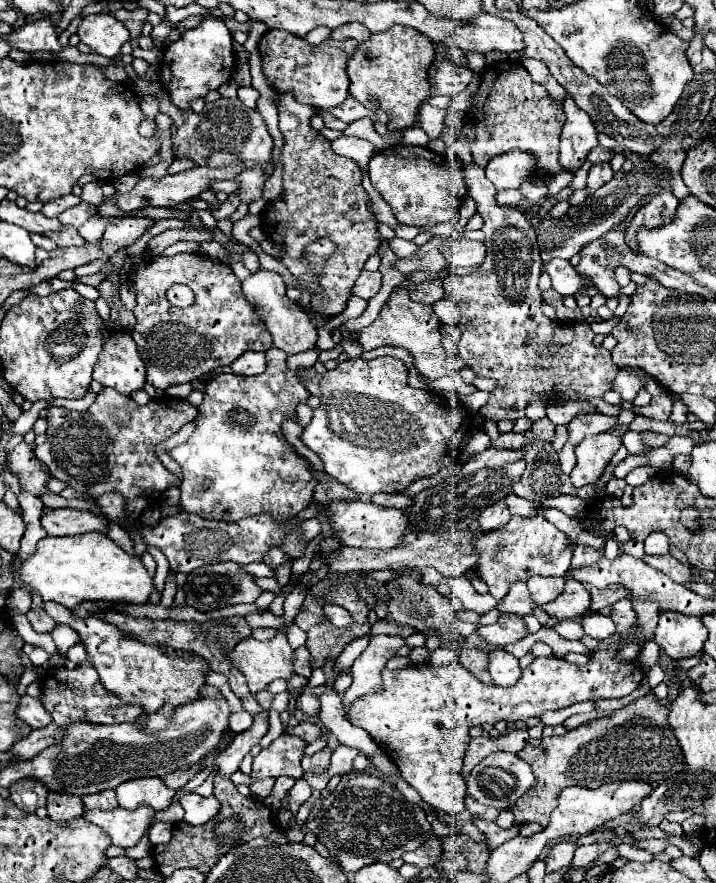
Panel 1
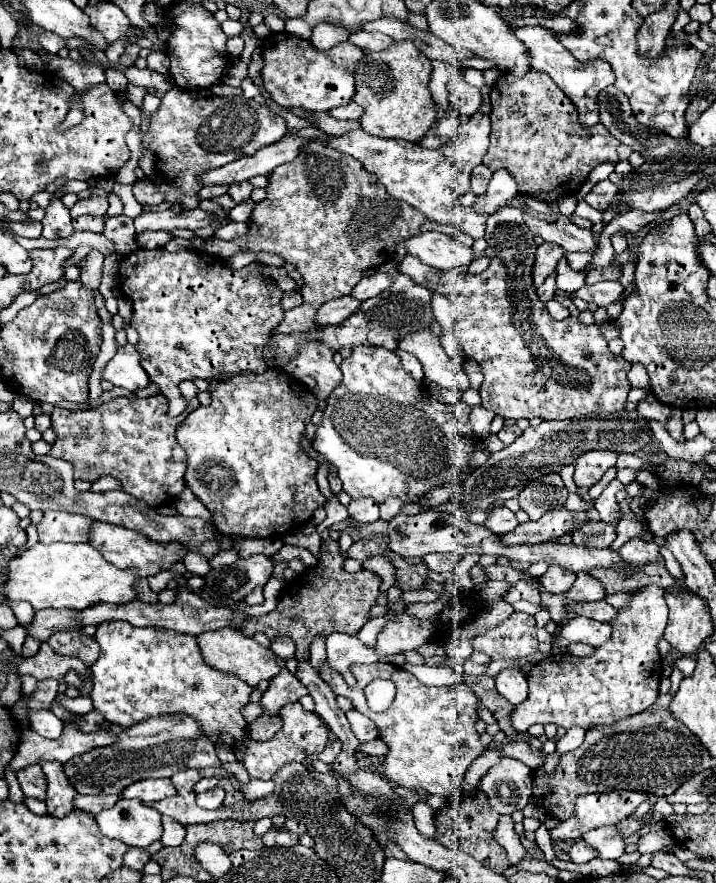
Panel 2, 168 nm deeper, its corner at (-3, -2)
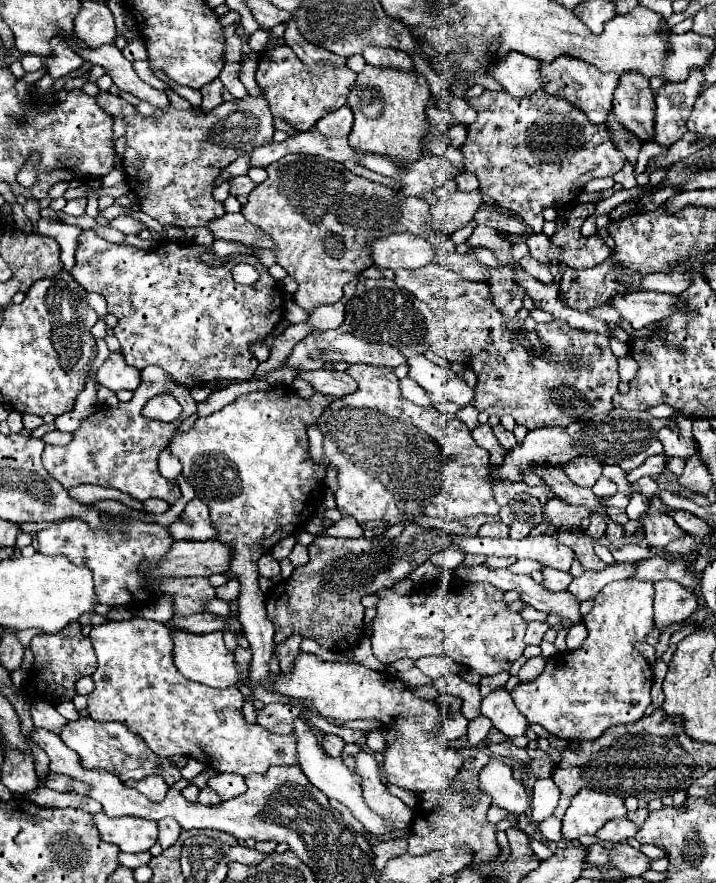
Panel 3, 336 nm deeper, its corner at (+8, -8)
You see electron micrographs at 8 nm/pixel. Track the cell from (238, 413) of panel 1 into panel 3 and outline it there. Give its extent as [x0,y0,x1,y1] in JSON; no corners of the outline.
[168,387,333,689]

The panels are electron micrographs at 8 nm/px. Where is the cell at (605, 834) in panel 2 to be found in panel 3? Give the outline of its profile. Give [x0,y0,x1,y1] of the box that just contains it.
[594,817,638,843]

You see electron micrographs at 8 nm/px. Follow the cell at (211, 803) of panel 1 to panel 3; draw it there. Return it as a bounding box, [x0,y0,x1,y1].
[198,787,222,805]

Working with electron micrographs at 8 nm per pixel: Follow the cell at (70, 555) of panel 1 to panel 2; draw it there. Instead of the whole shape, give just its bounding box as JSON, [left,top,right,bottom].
[3,543,135,611]

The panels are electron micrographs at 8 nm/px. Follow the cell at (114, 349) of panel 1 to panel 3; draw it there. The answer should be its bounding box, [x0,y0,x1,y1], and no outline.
[96,353,140,393]

